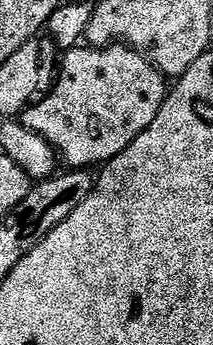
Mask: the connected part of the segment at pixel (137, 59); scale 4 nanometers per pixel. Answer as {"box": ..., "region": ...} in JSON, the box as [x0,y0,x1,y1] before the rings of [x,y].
{"box":[20,42,167,170],"region":[[[121,42],[105,48],[79,46],[63,56],[66,57],[54,89],[31,104],[22,113],[20,122],[44,137],[67,169],[90,170],[93,164],[104,166],[128,150],[128,146],[152,126],[156,114],[160,114],[160,106],[166,101],[167,77],[148,57]]]}

